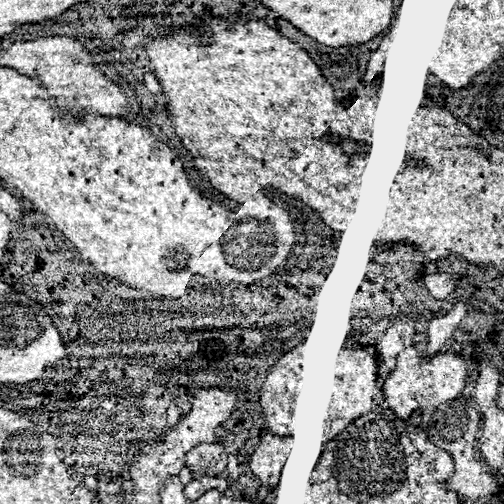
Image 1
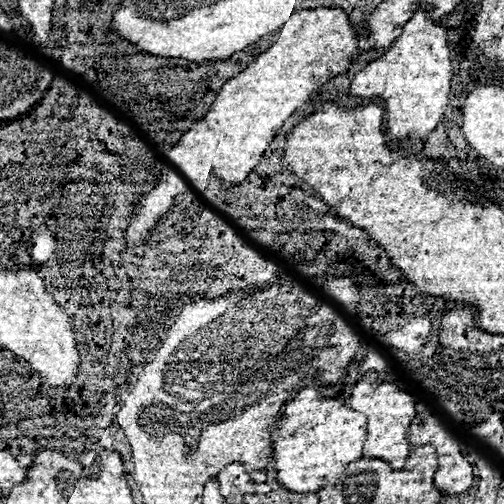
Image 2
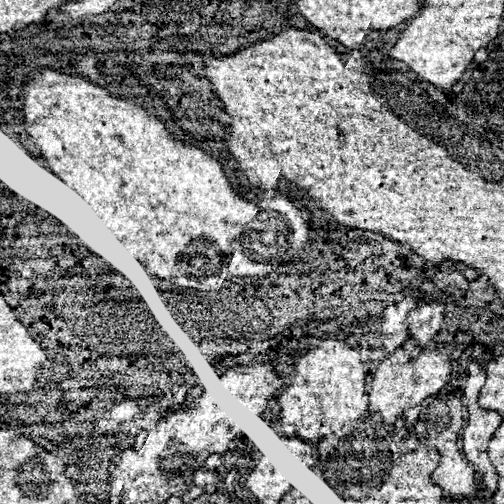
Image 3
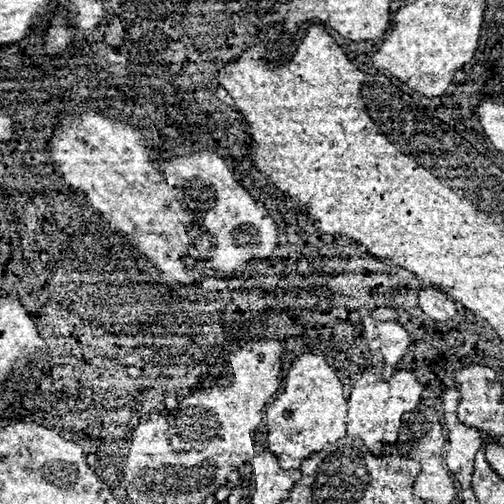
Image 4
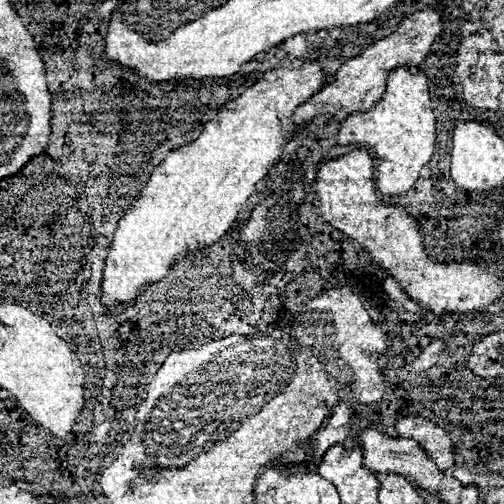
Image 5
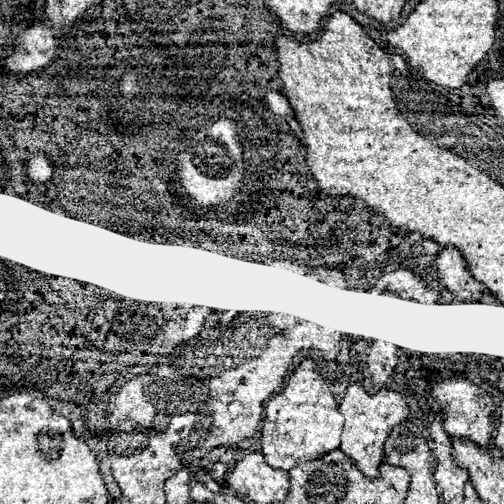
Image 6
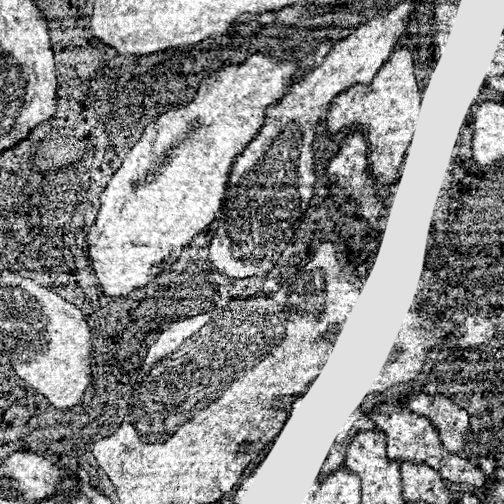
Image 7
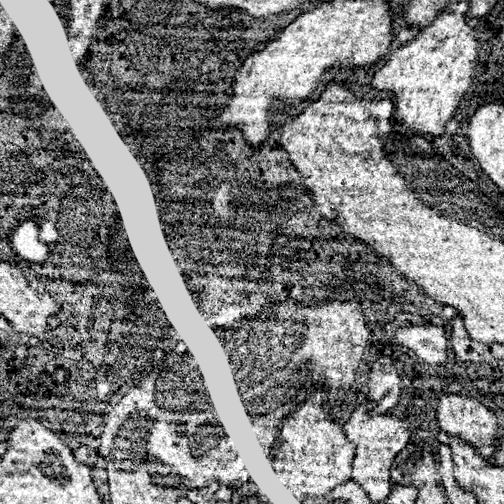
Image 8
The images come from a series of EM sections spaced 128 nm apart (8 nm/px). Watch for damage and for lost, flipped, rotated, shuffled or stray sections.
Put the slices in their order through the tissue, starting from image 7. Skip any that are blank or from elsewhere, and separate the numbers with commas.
7, 5, 2, 8, 6, 4, 3, 1

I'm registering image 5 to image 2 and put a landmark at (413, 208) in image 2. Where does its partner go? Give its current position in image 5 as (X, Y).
(409, 239)

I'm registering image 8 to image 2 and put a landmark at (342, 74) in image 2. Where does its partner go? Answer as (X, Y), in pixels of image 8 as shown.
(355, 77)

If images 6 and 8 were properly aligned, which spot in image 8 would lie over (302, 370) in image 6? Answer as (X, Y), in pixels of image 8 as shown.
(317, 385)

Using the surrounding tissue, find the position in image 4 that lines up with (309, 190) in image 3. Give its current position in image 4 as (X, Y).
(291, 199)

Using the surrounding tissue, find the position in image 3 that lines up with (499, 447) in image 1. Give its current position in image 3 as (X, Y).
(486, 436)

